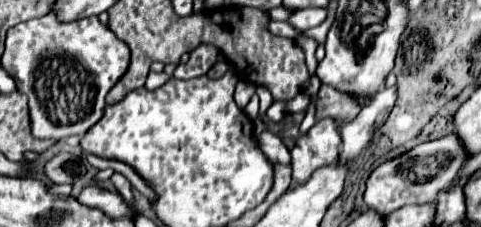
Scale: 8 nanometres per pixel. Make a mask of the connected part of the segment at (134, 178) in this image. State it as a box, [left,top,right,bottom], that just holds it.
[83,154,155,201]

